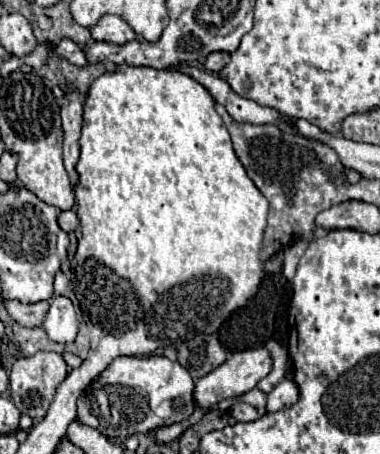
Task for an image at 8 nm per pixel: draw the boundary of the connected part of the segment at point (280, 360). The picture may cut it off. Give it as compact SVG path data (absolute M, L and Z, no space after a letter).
M272 340L272 342L266 344L266 348L272 352L274 368L272 368L272 372L270 372L264 380L260 380L260 384L258 384L258 390L262 390L264 394L268 394L268 392L286 376L286 372L288 372L288 358L286 358L286 354L284 354L282 344L278 344L278 342Z

